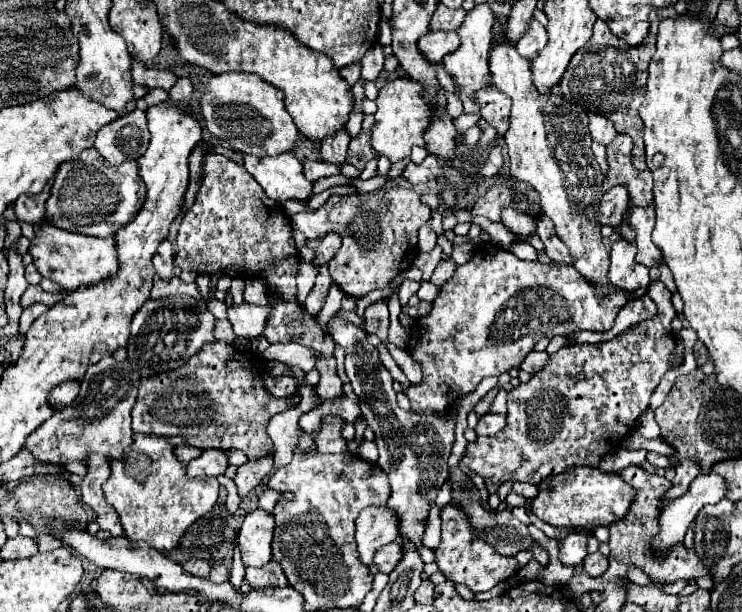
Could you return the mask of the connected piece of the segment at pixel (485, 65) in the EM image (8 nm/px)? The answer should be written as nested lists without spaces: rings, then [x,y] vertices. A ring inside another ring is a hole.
[[[487,4],[475,6],[471,12],[467,12],[465,24],[457,30],[457,34],[461,36],[461,48],[457,52],[453,52],[453,56],[445,56],[445,60],[443,60],[447,74],[453,78],[453,84],[459,88],[461,102],[475,100],[477,92],[491,84],[489,48],[491,48],[491,38],[493,38],[493,22],[495,22],[495,18]]]

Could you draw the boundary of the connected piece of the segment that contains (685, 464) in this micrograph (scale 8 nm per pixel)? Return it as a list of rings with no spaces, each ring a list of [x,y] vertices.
[[[681,460],[677,466],[675,466],[675,478],[673,478],[673,488],[669,488],[663,496],[663,506],[671,500],[675,500],[677,496],[683,496],[691,482],[701,474],[701,466],[695,462],[695,460]]]

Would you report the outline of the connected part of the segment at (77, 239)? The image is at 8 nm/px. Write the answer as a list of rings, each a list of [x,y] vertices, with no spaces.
[[[43,224],[35,232],[35,238],[31,240],[29,254],[33,256],[33,264],[35,264],[37,272],[43,278],[49,278],[49,280],[61,284],[67,292],[77,290],[81,284],[97,284],[103,278],[117,274],[113,236],[107,236],[107,238],[83,236],[83,234],[73,234],[73,232],[61,230],[53,224]]]

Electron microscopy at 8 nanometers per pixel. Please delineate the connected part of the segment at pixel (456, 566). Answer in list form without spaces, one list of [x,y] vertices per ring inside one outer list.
[[[449,502],[441,508],[441,544],[435,548],[435,562],[439,566],[439,572],[447,580],[455,584],[465,584],[473,594],[491,590],[499,582],[511,578],[521,568],[521,564],[515,558],[501,556],[485,540],[471,534],[469,516],[465,516],[465,512],[457,508],[455,502]]]

